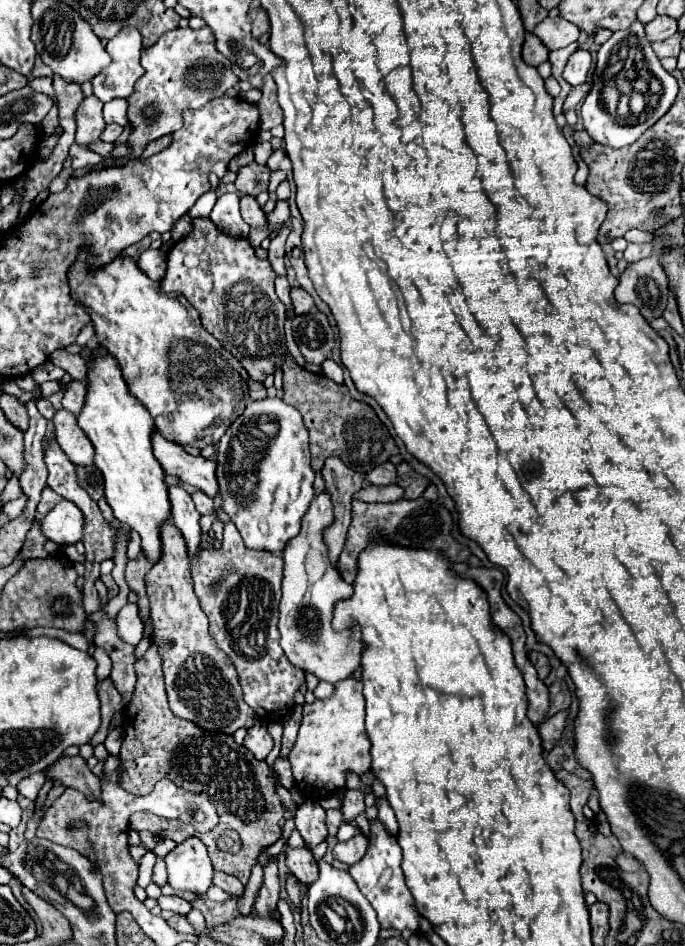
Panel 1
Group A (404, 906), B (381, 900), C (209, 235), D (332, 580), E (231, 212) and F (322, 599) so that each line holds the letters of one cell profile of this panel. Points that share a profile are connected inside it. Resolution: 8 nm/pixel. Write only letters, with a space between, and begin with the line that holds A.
A B
C
D F
E

